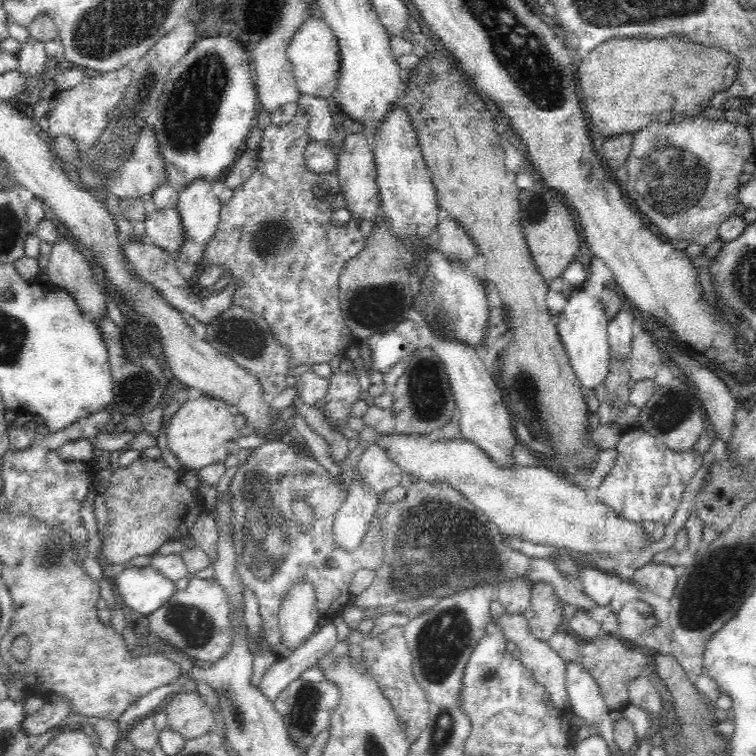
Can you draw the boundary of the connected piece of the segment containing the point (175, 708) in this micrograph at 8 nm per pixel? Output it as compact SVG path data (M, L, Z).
M182 690L180 694L174 694L164 710L168 716L166 728L182 734L186 742L214 732L214 710L198 692Z

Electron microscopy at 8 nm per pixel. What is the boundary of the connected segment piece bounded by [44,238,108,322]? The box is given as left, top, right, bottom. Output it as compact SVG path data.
M60 240L58 244L52 244L52 252L50 252L50 260L46 266L46 274L44 278L50 280L50 284L64 288L72 294L72 298L78 302L78 308L82 310L82 314L86 314L88 318L92 318L94 322L100 322L100 318L106 316L106 292L102 286L98 286L98 282L92 276L92 262L88 262L74 244L70 244L68 240Z

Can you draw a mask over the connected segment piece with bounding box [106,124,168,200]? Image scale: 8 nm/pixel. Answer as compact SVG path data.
M144 126L138 134L136 146L132 148L130 158L126 158L124 164L118 166L118 170L112 172L112 176L106 180L106 192L118 196L120 200L126 198L144 198L148 194L154 194L158 188L166 186L166 164L162 160L162 154L158 150L158 140L154 136L154 126Z

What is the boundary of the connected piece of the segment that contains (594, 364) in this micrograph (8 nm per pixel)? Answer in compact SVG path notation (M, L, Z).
M584 288L566 290L566 296L568 296L568 304L562 310L560 324L556 328L560 342L566 350L566 356L572 364L572 370L574 370L582 390L598 390L598 386L602 386L606 382L606 376L610 372L610 364L608 364L612 358L612 348L610 348L610 340L608 340L610 318L606 318L602 300L596 300L590 294L586 294Z

